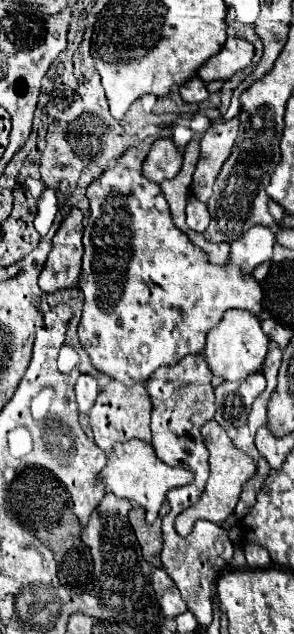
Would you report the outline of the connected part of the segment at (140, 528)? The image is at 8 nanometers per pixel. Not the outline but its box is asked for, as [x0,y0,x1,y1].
[129,501,169,567]

